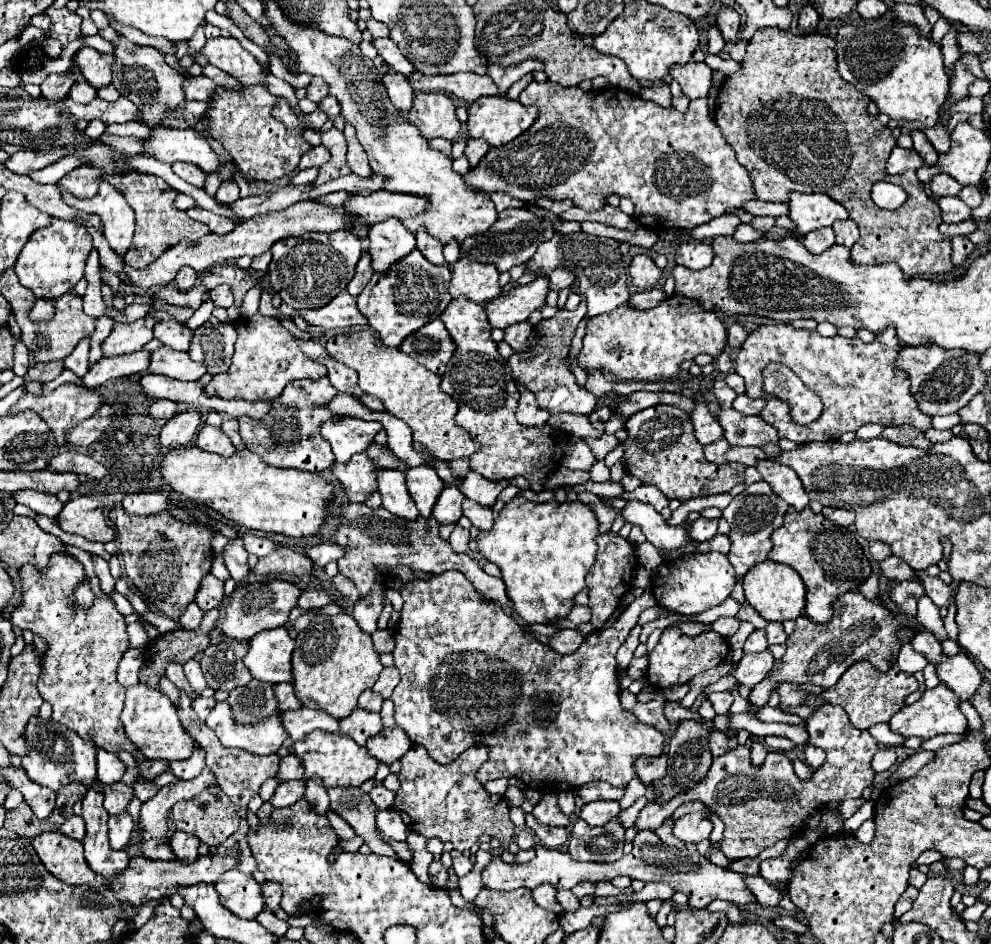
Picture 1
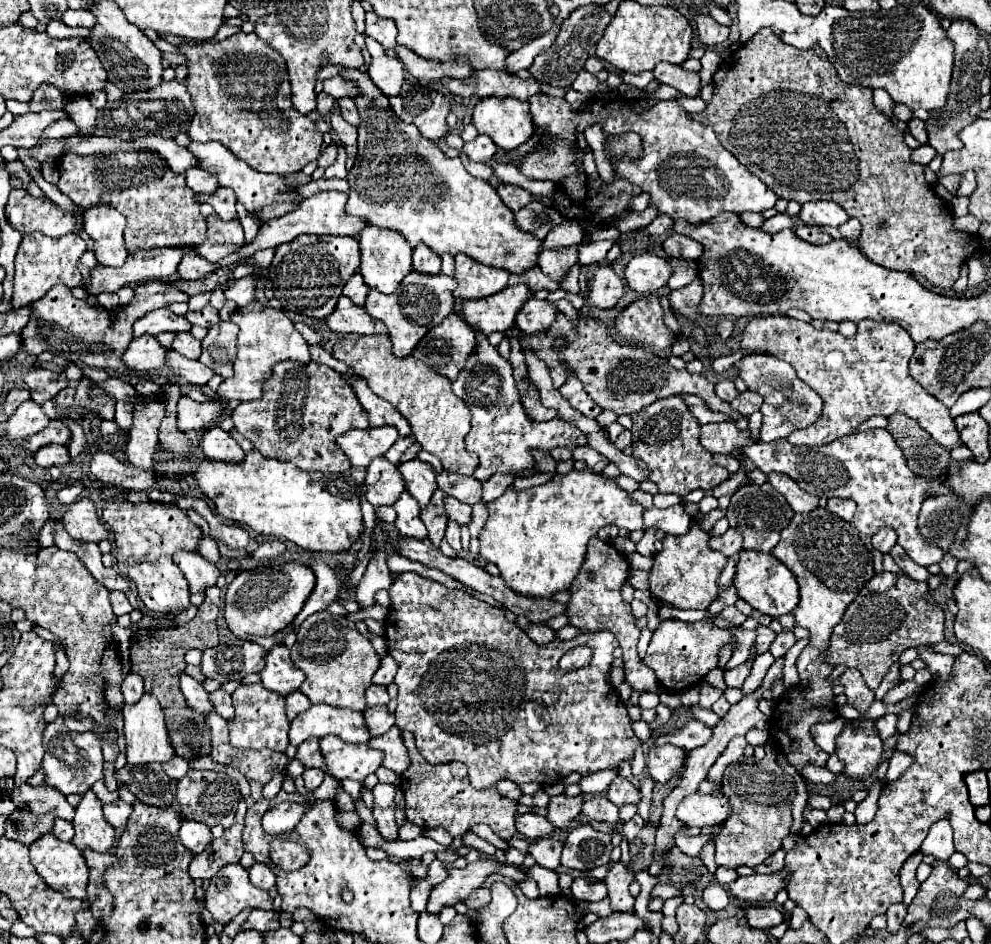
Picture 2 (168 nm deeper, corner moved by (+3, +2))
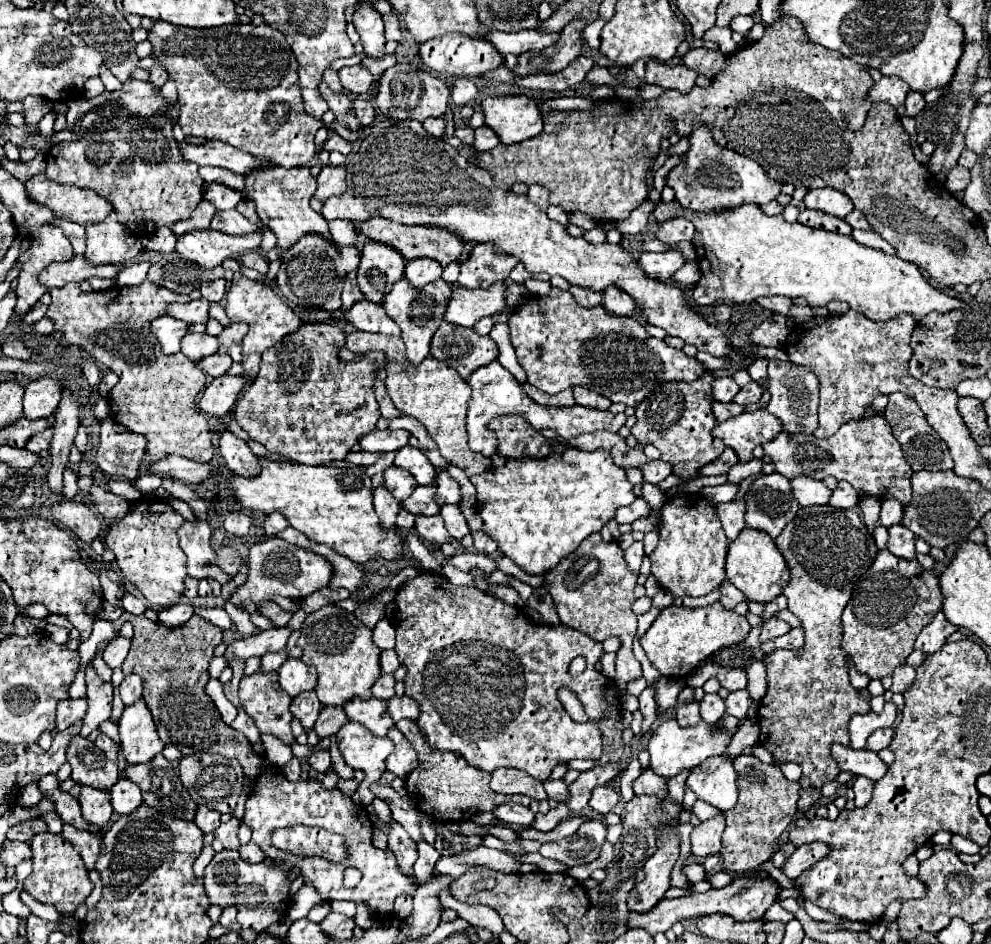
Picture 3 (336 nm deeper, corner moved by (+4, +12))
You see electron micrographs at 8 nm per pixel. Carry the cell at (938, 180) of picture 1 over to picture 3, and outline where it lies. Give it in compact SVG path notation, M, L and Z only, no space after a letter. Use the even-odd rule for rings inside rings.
M954 166L950 172L948 172L948 180L946 180L946 188L954 194L954 192L960 192L968 186L968 180L970 180L970 170L962 168L962 166Z

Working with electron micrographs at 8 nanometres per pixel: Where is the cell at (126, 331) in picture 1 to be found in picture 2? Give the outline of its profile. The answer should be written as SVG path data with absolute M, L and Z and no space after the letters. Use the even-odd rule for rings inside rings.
M159 308L139 318L133 326L133 332L135 336L141 336L141 334L157 336L161 332L191 332L191 324L185 316L177 316L167 308Z

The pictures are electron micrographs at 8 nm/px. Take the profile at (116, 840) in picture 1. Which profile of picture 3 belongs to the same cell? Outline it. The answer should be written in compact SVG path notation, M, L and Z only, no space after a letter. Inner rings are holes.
M122 778L122 782L116 782L110 788L110 796L112 796L112 808L116 814L128 814L134 812L140 804L142 804L142 792L136 784L128 782L126 778Z

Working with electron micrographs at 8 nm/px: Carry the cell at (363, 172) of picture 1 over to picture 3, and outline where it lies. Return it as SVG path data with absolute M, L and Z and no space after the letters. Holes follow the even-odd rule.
M320 84L320 94L328 102L328 108L334 112L334 116L340 124L344 124L352 132L358 132L362 128L362 124L356 120L356 116L352 112L352 100L348 94L342 94L342 92L336 94L326 84Z

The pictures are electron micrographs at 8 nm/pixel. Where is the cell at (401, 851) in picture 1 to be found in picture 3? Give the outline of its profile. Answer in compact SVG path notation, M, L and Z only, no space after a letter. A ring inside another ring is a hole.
M324 706L312 730L318 734L318 738L328 738L328 736L336 734L346 722L348 720L344 720L344 712L340 712L340 708Z

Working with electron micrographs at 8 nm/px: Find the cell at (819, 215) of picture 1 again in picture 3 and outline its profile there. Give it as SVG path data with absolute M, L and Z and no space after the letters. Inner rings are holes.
M832 188L810 190L804 198L804 204L806 204L806 208L820 210L820 212L826 212L826 214L838 216L838 218L844 218L848 212L854 210L852 200L848 196L844 196L842 192L832 190Z

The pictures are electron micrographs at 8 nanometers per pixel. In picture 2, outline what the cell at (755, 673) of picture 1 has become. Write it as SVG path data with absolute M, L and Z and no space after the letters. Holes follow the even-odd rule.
M745 662L745 664L741 664L741 666L733 668L733 670L727 670L723 674L723 680L725 680L727 688L741 688L745 678L749 676L749 672L751 672L751 662Z

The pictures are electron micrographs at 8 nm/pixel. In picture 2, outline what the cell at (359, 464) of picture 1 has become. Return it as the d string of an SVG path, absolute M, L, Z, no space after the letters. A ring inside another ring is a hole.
M375 458L367 468L367 500L373 506L393 506L405 492L405 480L395 464L385 458Z

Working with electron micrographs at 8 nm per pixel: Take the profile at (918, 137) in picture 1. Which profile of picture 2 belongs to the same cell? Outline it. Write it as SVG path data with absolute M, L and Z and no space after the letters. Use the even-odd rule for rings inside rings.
M911 118L909 120L909 134L919 140L921 144L927 142L927 132L925 132L925 124L919 120L919 118Z

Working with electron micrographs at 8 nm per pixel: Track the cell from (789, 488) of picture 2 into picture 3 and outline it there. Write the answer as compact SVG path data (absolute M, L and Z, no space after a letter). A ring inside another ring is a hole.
M796 476L790 480L792 494L798 504L802 506L814 506L814 504L828 504L832 490L824 486L820 480L812 480L808 476Z

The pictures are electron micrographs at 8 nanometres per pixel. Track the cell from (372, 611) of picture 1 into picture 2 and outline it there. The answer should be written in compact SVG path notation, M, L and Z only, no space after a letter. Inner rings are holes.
M381 548L375 552L375 556L371 558L359 586L357 586L357 602L363 608L373 606L373 598L377 590L387 590L393 584L391 580L391 572L387 568L387 552Z

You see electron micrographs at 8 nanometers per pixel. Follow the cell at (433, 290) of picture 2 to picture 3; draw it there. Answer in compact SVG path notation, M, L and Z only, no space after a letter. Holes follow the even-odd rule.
M406 278L398 280L392 290L384 296L382 308L386 310L386 314L400 326L402 330L402 340L406 344L406 358L412 364L418 364L420 360L424 360L428 356L430 350L430 340L436 332L436 328L440 326L440 322L444 320L444 312L448 308L448 300L452 296L452 284L444 282L442 278L422 286L422 288L414 288Z

